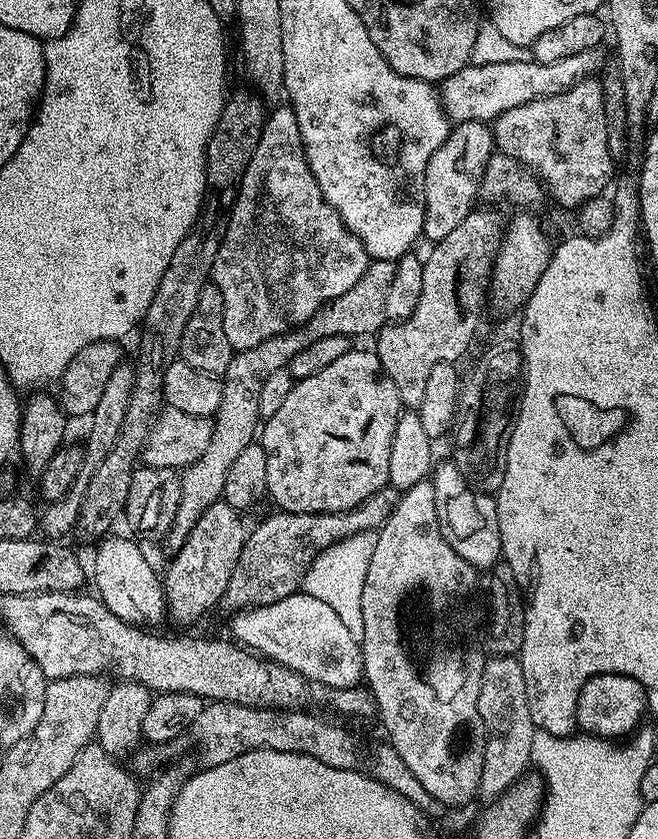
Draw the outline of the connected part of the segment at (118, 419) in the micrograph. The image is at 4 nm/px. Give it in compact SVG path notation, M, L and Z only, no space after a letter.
M122 362L114 370L114 374L110 374L110 379L106 381L106 386L102 393L102 399L98 401L98 406L94 406L90 423L92 425L88 428L88 441L83 441L82 447L84 449L84 461L82 462L82 470L78 470L78 478L74 478L74 486L70 486L70 490L66 490L66 494L62 494L62 498L51 501L47 505L48 509L43 509L42 512L42 532L47 539L56 542L61 538L68 538L64 536L73 535L76 532L76 523L80 517L82 510L82 498L86 498L86 488L90 486L90 478L94 478L94 470L102 462L102 458L106 458L106 454L110 454L110 450L114 450L114 446L120 437L122 426L126 422L126 406L130 406L130 394L134 386L134 374L136 373L135 367L131 363Z

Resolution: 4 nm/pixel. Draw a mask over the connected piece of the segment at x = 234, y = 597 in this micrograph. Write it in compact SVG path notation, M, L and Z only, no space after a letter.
M389 486L346 512L274 512L274 515L264 519L245 537L242 553L230 574L221 607L230 610L229 612L237 612L270 605L292 596L301 589L305 572L316 556L332 544L356 533L375 531L383 527L395 508L397 499L397 491Z

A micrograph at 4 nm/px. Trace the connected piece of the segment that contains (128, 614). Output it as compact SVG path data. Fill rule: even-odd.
M109 534L99 541L100 549L96 552L96 565L90 572L96 575L95 595L122 622L133 626L160 624L166 620L166 601L161 577L156 576L150 561L135 544L137 541L123 540L117 534Z

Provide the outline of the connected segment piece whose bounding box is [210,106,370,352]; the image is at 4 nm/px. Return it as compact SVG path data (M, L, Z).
M290 106L273 107L267 113L262 138L258 138L258 150L254 150L254 158L250 158L250 166L246 166L244 177L240 179L236 200L232 203L232 210L228 214L226 234L218 246L218 254L214 258L212 267L211 283L215 284L218 290L222 290L222 306L224 307L222 326L226 330L226 342L230 342L230 346L236 352L245 352L270 338L301 327L323 304L329 304L331 300L338 298L338 294L346 294L346 290L350 290L350 286L354 286L358 278L366 274L369 263L368 251L362 246L360 239L344 225L342 218L334 210L334 206L326 202L314 174L310 174L310 166L306 162L306 150L302 142L302 134L298 130L298 118L294 110Z

